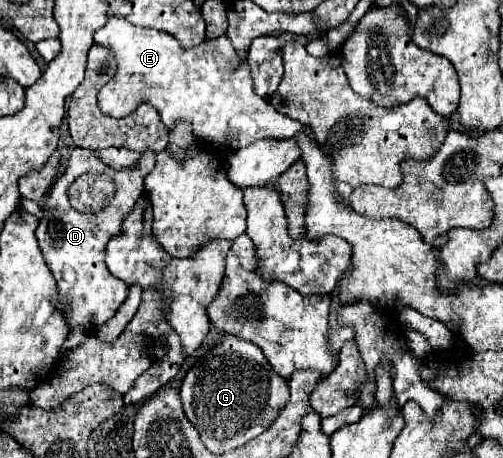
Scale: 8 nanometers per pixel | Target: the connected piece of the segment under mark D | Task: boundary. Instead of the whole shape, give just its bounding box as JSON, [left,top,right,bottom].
[36,148,156,330]

